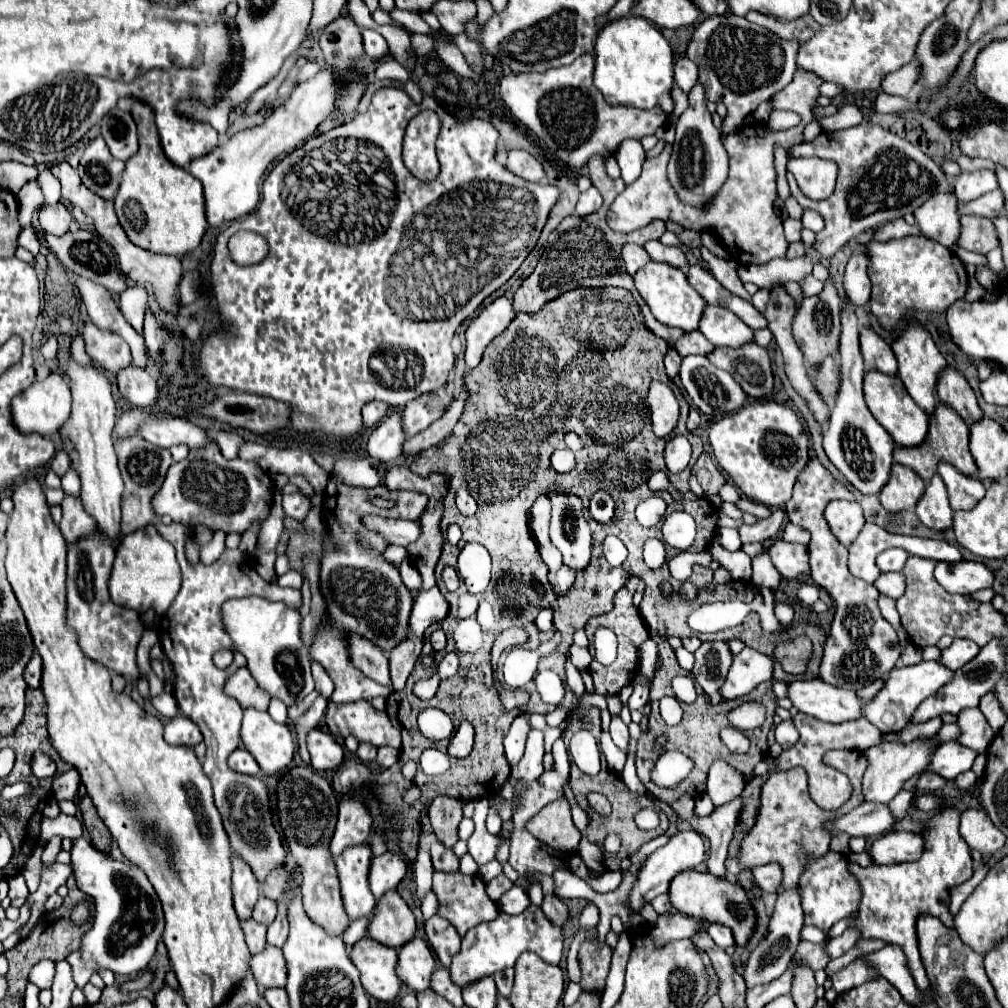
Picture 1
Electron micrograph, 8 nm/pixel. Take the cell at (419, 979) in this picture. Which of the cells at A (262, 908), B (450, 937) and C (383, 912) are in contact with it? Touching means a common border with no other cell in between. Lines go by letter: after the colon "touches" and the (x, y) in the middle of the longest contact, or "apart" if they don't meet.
A: apart
B: touches (431, 948)
C: touches (407, 941)

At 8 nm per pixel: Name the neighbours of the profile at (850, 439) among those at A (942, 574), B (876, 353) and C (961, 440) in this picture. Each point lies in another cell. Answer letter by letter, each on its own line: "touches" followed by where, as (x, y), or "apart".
A: apart
B: touches (860, 350)
C: touches (892, 454)

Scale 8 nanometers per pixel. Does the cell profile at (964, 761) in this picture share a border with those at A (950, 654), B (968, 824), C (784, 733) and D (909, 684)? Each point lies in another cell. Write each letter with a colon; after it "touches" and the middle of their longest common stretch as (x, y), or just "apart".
A: apart
B: apart
C: apart
D: apart

